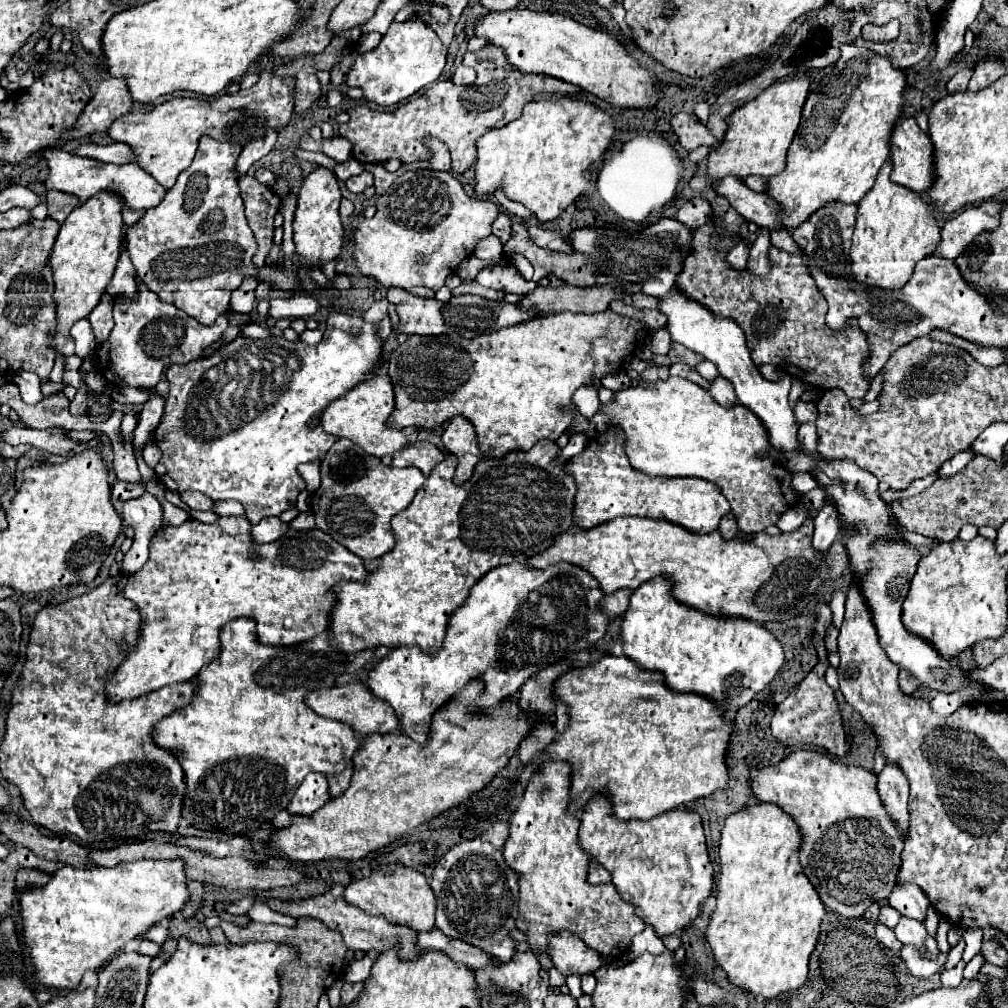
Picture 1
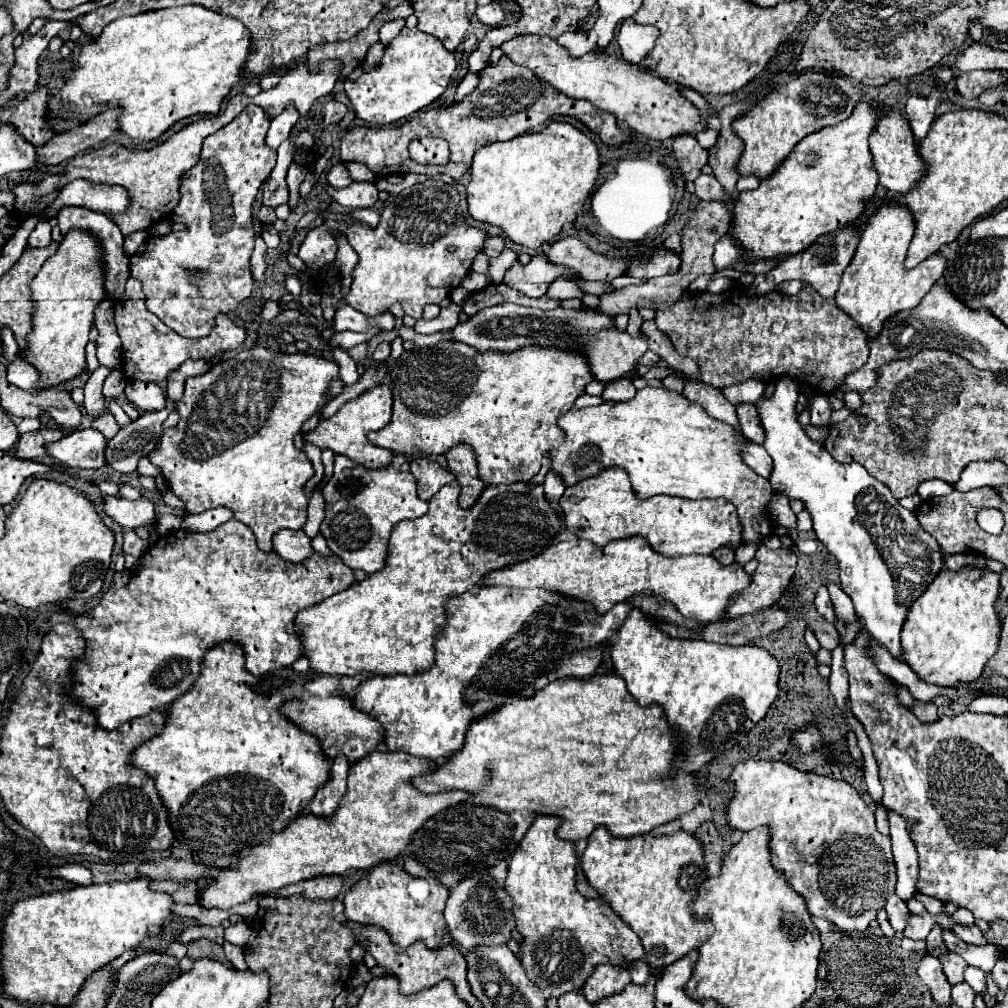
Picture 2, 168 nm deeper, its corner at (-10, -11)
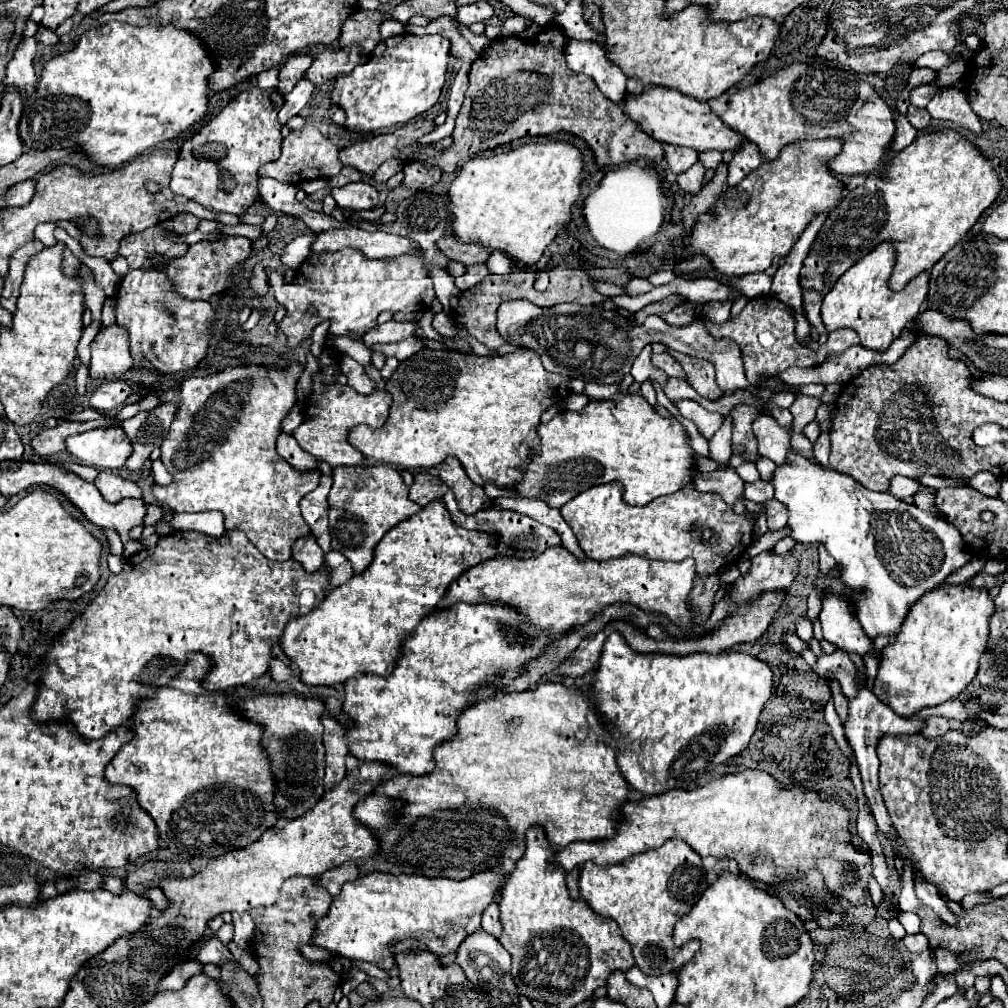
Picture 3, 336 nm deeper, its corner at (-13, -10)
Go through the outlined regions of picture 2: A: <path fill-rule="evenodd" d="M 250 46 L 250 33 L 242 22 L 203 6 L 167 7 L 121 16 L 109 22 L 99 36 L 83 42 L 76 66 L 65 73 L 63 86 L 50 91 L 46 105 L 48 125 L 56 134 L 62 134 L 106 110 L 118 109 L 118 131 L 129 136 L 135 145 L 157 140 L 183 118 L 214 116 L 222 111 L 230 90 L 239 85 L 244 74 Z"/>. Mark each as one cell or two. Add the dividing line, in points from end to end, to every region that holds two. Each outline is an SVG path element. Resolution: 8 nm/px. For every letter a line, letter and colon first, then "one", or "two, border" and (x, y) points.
A: one

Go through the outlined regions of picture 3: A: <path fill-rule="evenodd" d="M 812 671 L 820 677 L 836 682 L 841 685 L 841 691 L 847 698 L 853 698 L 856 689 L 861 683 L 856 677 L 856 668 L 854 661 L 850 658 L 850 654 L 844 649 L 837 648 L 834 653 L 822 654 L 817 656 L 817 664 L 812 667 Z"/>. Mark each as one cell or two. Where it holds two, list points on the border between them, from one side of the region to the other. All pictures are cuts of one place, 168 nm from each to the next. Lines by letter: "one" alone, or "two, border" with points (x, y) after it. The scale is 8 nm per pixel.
A: one

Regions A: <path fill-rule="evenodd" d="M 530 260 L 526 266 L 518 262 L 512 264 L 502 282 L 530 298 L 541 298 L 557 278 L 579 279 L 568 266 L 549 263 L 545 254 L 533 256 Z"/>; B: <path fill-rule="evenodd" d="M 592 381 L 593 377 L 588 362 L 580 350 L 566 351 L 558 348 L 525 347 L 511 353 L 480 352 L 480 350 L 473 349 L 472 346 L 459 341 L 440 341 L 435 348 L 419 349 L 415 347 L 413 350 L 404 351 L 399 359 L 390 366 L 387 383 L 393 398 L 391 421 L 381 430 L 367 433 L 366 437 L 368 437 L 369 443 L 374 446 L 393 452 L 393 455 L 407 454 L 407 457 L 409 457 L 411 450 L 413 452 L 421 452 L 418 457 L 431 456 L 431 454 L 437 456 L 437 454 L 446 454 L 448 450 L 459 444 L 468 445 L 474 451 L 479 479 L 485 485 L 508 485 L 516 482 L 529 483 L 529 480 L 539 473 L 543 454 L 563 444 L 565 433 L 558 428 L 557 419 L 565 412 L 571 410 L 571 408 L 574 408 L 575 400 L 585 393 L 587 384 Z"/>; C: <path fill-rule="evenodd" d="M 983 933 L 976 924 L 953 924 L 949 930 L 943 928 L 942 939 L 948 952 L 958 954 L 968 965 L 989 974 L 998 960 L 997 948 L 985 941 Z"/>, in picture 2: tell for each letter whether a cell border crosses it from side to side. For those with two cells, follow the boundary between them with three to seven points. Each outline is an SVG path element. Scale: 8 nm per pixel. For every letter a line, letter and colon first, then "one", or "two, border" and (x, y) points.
A: one
B: one
C: two, border (949, 929), (969, 944), (987, 944)

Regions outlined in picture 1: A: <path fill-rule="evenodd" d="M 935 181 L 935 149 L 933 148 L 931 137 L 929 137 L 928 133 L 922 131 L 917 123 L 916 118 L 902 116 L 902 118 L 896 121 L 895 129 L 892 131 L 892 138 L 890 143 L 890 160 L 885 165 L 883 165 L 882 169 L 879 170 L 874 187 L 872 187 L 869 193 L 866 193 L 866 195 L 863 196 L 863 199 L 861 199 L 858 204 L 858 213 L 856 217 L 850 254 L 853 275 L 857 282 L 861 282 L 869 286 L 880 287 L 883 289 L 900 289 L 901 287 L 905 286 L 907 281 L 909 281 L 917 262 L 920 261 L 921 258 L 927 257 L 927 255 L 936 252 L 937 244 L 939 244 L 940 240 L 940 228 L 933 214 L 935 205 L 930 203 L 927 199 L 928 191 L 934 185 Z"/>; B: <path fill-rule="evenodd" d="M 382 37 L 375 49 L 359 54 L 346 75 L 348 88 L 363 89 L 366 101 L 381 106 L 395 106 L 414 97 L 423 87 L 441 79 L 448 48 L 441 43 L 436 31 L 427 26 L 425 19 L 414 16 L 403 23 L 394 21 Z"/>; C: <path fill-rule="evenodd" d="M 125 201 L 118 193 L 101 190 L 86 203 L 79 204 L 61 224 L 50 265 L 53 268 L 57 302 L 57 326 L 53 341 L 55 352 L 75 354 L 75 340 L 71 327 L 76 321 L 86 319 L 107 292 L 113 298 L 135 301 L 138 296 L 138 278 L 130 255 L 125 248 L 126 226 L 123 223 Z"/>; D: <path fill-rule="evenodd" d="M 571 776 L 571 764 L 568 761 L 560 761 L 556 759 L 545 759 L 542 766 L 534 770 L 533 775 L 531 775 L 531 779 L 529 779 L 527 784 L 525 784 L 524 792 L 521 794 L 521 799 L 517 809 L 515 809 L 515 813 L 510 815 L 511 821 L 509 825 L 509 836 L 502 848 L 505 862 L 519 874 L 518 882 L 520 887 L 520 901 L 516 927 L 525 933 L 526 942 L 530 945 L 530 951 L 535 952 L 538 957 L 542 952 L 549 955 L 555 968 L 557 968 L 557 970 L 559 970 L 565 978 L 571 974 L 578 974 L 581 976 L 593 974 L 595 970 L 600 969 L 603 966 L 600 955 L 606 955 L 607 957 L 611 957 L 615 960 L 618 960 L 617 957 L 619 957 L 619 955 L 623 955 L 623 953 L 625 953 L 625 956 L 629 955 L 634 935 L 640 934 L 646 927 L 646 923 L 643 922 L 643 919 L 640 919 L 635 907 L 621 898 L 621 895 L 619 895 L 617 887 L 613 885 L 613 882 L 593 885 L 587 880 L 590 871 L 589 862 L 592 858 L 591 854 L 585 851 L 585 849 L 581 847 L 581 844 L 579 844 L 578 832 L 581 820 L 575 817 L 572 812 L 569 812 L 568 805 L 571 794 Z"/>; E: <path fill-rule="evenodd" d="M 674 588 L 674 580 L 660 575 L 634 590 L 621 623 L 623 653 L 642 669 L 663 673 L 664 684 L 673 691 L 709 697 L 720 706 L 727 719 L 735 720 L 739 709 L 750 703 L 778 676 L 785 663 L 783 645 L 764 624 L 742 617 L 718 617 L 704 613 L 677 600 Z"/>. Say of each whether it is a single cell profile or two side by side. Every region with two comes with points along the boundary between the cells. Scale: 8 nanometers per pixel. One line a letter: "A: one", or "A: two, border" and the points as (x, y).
A: two, border (889, 162), (892, 165), (890, 172), (890, 179), (892, 181), (907, 186), (926, 197)
B: one
C: two, border (124, 247), (118, 256), (112, 277), (105, 288), (106, 291)
D: two, border (547, 954), (546, 937), (552, 931), (561, 929), (576, 933), (600, 954)
E: one

